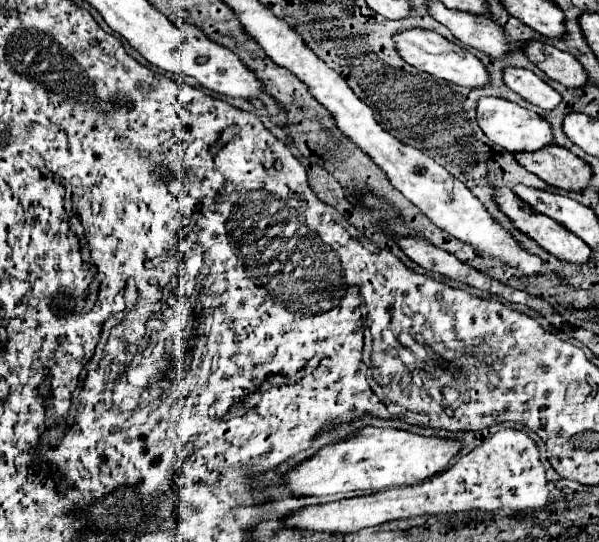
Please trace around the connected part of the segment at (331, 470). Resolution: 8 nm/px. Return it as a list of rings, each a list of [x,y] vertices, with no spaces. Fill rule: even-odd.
[[[367,426],[359,430],[357,438],[331,444],[323,448],[315,458],[299,464],[287,474],[285,486],[301,496],[315,498],[329,498],[353,490],[379,492],[387,486],[413,486],[445,470],[449,466],[449,460],[457,456],[459,448],[461,444],[457,440],[425,438],[405,430]]]

